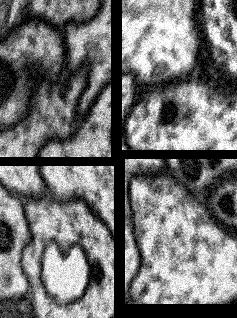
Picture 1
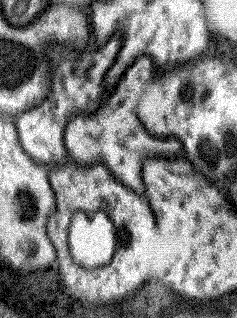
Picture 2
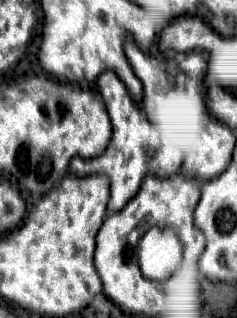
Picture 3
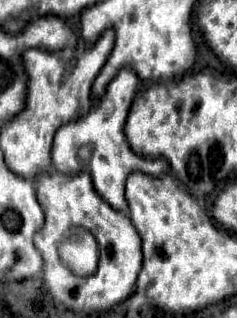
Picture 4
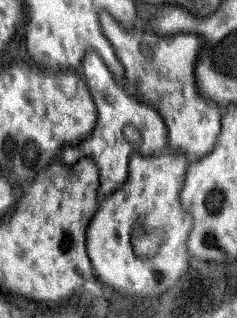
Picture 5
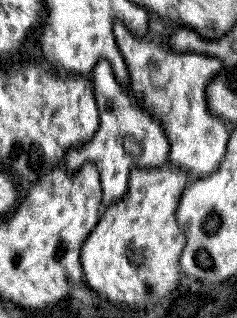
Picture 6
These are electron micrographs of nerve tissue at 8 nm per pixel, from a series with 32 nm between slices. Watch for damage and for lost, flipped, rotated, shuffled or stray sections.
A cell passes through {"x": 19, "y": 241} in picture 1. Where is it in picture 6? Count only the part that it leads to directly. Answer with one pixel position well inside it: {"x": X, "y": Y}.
{"x": 215, "y": 215}

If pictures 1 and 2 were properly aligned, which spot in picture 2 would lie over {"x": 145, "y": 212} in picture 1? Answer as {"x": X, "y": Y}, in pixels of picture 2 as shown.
{"x": 162, "y": 197}

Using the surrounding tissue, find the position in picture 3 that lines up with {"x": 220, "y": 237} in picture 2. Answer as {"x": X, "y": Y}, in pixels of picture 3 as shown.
{"x": 37, "y": 256}

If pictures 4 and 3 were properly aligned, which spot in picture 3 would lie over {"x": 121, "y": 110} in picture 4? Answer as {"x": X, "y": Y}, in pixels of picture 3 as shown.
{"x": 114, "y": 108}

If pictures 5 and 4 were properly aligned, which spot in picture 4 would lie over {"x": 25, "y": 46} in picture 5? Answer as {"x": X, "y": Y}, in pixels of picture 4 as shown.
{"x": 194, "y": 52}

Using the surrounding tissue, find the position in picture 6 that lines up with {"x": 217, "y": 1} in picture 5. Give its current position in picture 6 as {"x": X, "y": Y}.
{"x": 230, "y": 27}

